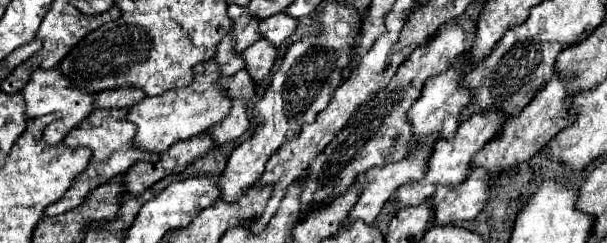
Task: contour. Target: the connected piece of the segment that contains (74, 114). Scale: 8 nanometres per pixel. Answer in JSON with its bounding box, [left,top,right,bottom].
[21,69,93,145]

